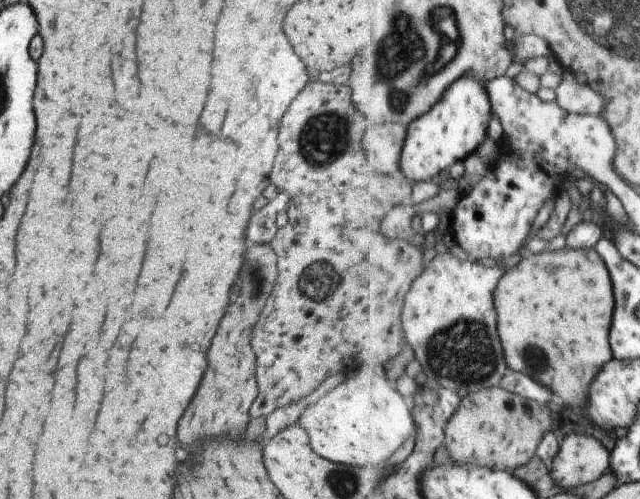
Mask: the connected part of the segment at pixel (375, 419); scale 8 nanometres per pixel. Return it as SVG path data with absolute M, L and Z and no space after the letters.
M356 370L302 411L296 424L306 430L314 452L340 465L386 468L382 463L416 433L415 415L388 375L386 370Z

